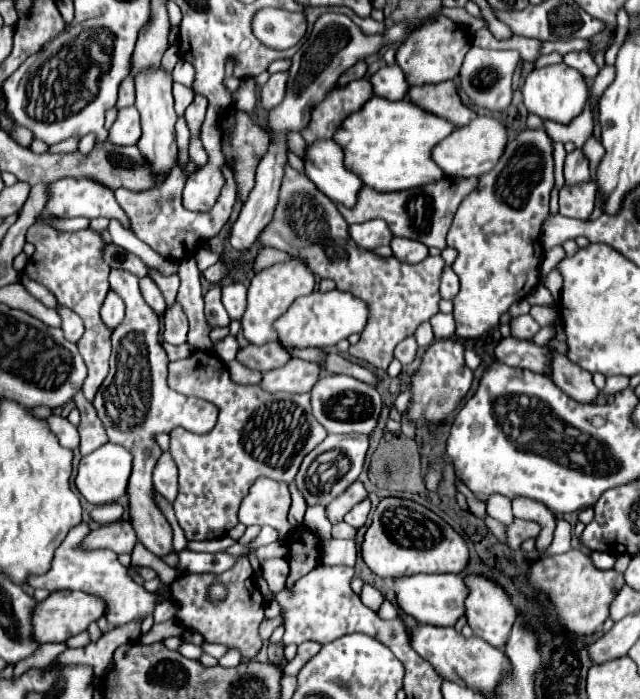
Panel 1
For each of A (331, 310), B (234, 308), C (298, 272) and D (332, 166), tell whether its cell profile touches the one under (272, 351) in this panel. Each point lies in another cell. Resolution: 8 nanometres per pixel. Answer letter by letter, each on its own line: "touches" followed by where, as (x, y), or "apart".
A: touches (282, 347)
B: apart
C: touches (263, 343)
D: apart

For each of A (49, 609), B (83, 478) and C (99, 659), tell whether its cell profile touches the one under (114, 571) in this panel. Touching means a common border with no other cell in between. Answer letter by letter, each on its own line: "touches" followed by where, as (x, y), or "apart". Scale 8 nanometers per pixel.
A: touches (86, 593)
B: apart
C: touches (128, 622)

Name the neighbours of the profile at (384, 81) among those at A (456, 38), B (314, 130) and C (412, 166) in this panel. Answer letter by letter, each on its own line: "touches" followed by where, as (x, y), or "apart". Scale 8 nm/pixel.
A: touches (403, 74)
B: touches (372, 86)
C: touches (389, 99)

